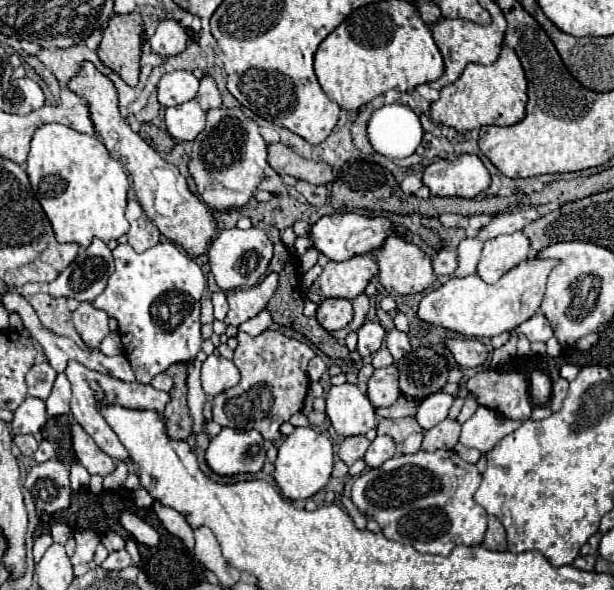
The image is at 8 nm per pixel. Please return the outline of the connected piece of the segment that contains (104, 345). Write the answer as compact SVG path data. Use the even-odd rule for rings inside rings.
M108 333L106 339L100 343L98 349L100 349L104 355L118 355L118 353L122 353L120 335L118 335L118 333Z

